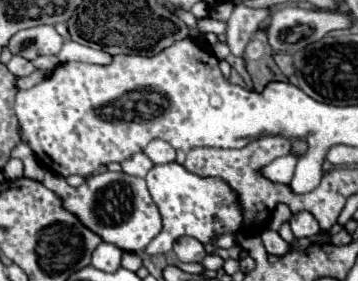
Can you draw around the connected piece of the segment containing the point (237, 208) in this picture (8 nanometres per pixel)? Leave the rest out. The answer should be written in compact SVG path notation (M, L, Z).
M177 162L153 166L147 172L147 186L157 204L163 230L153 238L153 242L145 248L147 254L167 254L173 248L173 242L181 236L193 236L199 242L207 244L217 240L223 234L237 234L243 226L243 210L239 204L239 194L221 178L201 178L189 172L185 166Z

